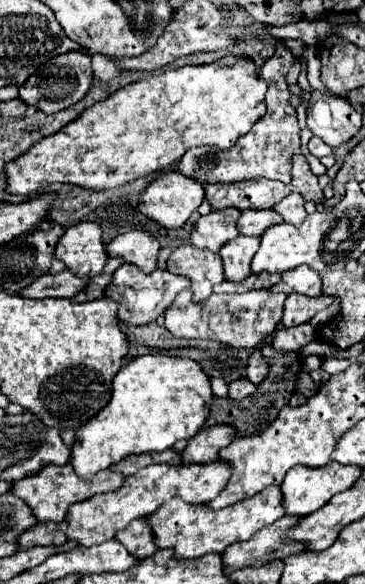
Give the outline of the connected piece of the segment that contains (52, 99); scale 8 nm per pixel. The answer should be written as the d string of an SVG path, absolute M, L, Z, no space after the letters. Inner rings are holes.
M67 52L53 58L51 62L41 66L33 76L29 76L29 80L19 88L19 98L29 106L37 106L41 112L55 114L61 112L63 108L69 108L71 104L77 104L91 88L91 82L93 82L91 56L83 52Z

